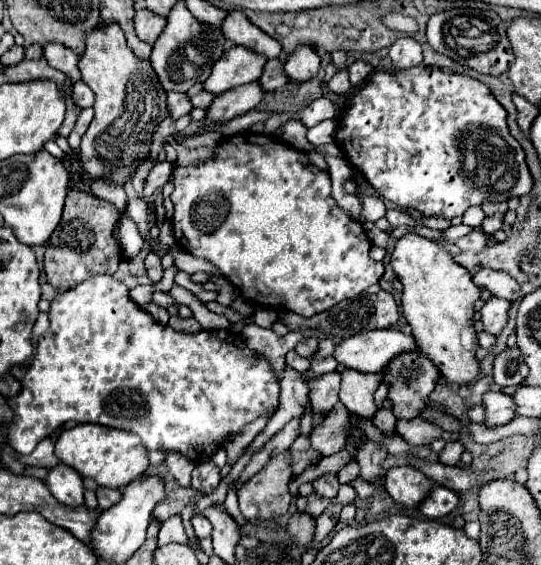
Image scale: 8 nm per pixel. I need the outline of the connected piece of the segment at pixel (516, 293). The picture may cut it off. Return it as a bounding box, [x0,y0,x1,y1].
[472,267,522,301]

